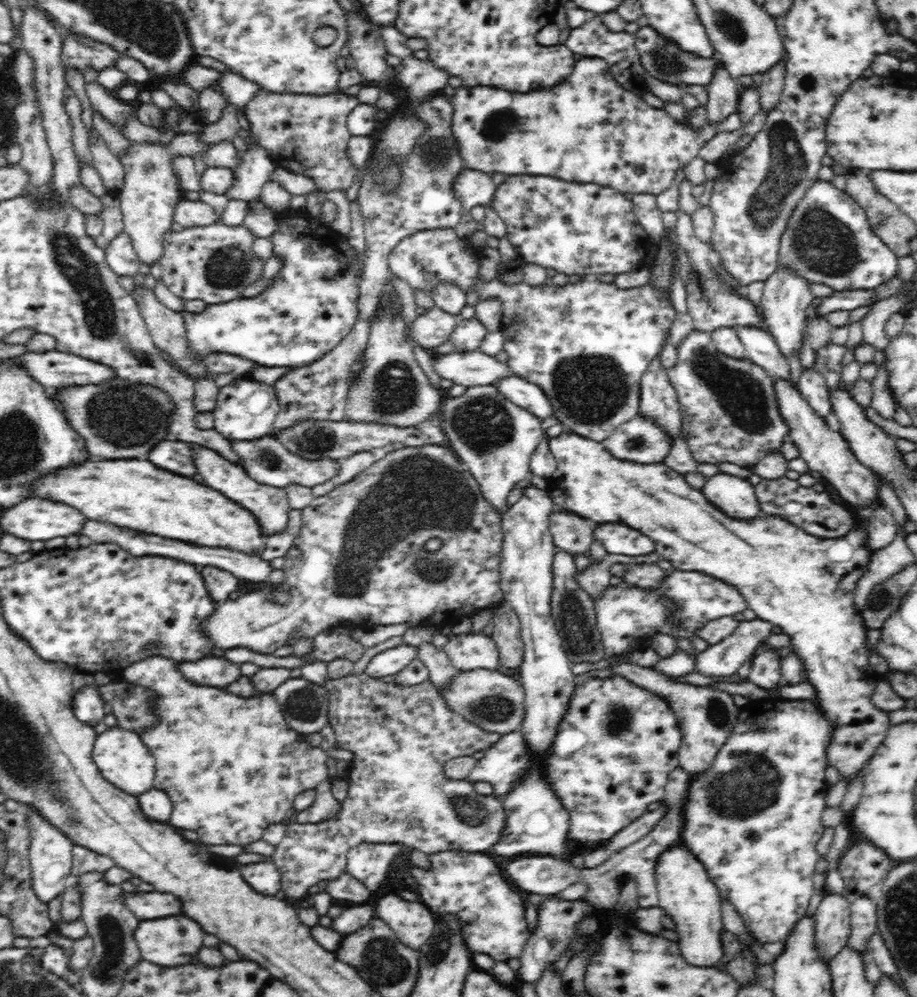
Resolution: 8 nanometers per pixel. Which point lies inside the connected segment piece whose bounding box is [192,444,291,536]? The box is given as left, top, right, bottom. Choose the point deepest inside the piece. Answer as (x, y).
(269, 504)

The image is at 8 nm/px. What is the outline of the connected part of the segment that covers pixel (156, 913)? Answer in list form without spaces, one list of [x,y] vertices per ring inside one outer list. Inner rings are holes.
[[[169,892],[124,893],[123,900],[139,921],[181,914],[181,902]]]

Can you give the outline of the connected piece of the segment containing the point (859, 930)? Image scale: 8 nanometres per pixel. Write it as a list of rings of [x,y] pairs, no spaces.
[[[860,895],[851,898],[850,908],[851,931],[847,946],[861,954],[868,948],[868,936],[877,930],[876,903],[868,895]]]

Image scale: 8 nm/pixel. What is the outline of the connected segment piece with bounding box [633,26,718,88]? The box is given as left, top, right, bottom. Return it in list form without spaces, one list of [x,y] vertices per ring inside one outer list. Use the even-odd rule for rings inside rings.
[[[650,26],[640,28],[633,36],[642,65],[651,77],[669,85],[689,88],[693,88],[695,85],[706,88],[712,83],[718,62],[716,58],[704,58],[703,56],[686,53],[676,47],[674,43],[666,41],[660,33],[654,31]]]

